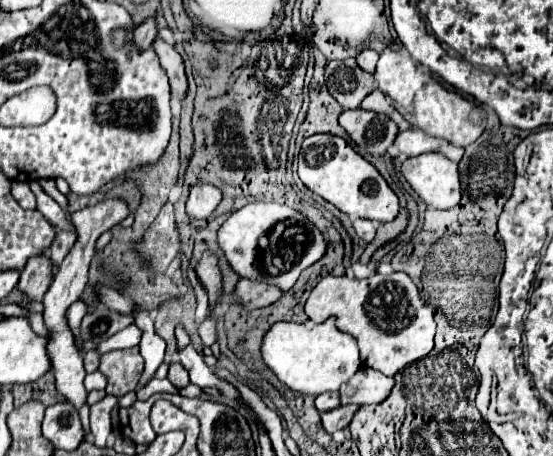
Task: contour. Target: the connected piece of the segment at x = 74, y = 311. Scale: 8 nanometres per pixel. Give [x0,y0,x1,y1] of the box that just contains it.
[68,300,88,346]

